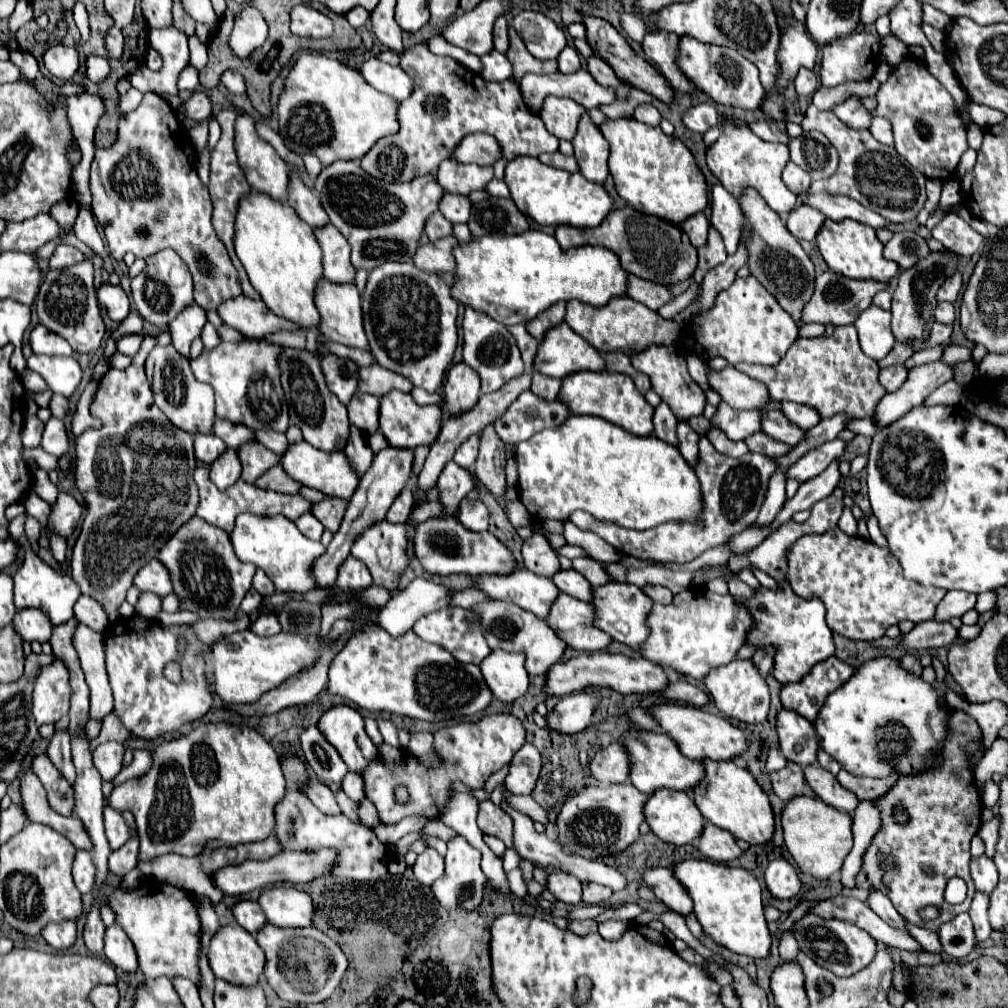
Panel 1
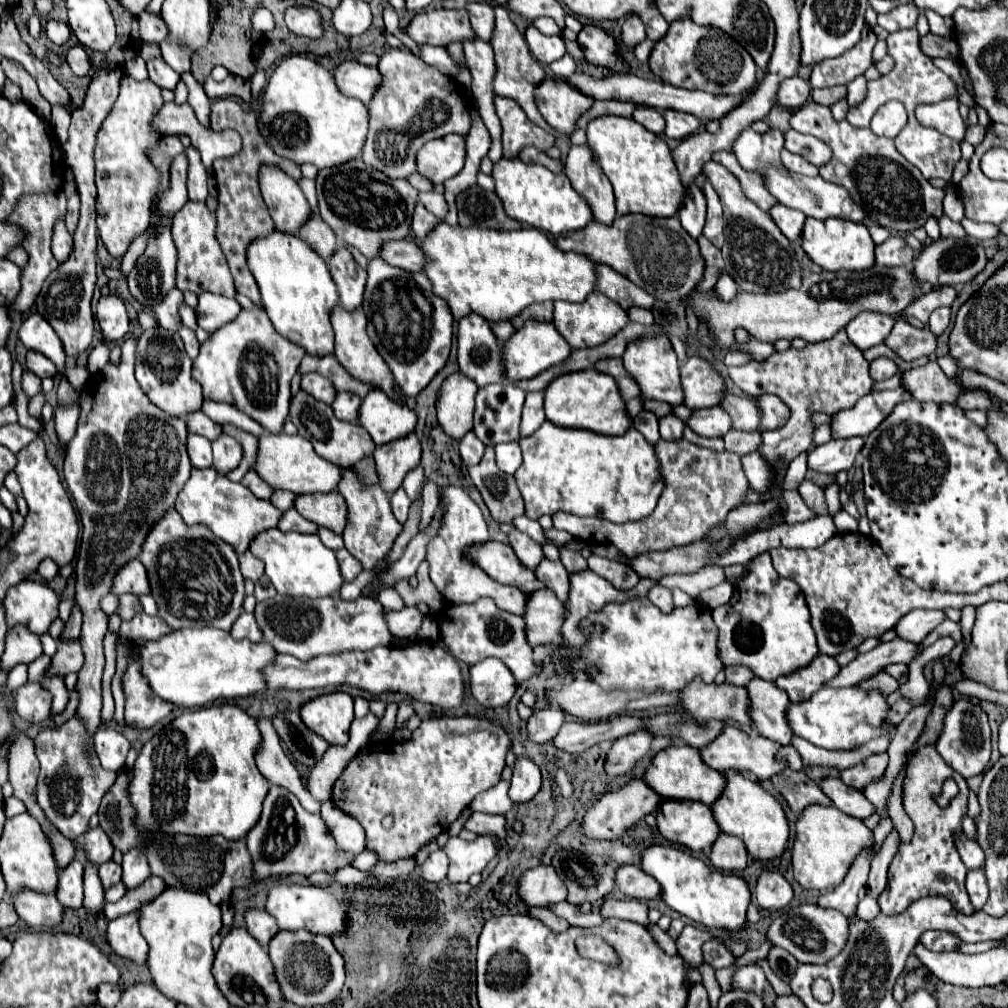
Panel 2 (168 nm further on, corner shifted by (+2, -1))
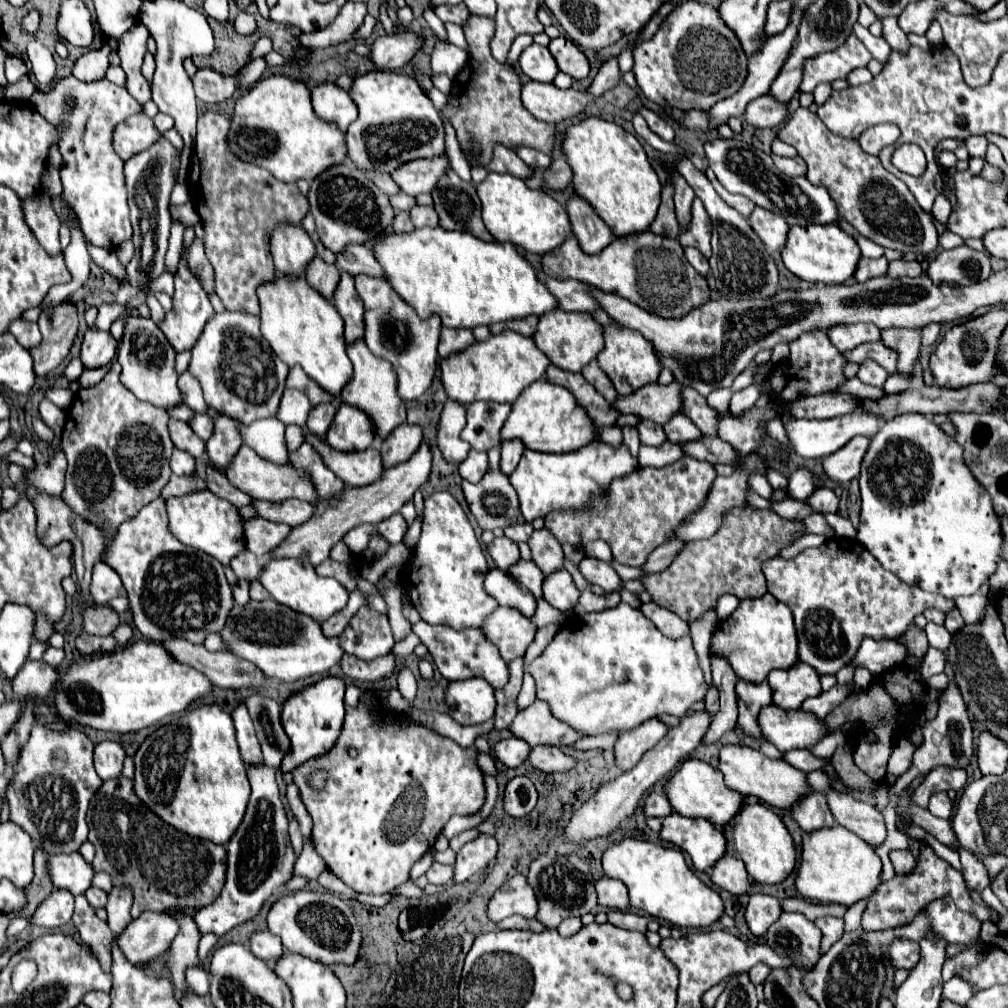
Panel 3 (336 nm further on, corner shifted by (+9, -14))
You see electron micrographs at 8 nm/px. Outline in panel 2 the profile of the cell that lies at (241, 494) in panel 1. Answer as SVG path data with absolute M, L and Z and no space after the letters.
M213 467L209 469L193 469L189 481L185 483L183 491L177 497L177 507L175 507L183 521L187 525L197 525L203 523L207 525L217 537L227 541L239 555L247 551L249 541L271 527L277 527L279 519L283 517L283 511L277 509L271 501L257 499L247 491L243 483L233 483L227 477L221 477L215 473Z

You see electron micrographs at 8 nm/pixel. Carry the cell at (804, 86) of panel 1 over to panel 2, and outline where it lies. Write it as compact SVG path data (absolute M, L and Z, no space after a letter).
M799 75L789 77L781 83L779 91L777 91L777 103L791 109L791 107L803 107L809 101L811 95L811 87L805 79L801 79Z

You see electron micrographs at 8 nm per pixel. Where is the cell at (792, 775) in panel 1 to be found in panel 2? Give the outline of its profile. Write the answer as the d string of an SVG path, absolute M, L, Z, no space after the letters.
M785 769L783 773L773 775L771 783L785 797L791 811L795 811L795 813L801 813L807 805L813 805L813 803L831 805L827 795L819 789L819 785L813 779L807 777L807 773L803 769L801 771Z

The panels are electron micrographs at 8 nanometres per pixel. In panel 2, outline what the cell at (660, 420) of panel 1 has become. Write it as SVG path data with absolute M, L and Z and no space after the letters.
M641 411L635 419L633 419L633 427L639 431L639 433L643 433L645 435L645 439L649 441L649 443L657 443L659 439L661 439L661 435L659 435L659 419L655 417L655 413L651 413L651 411Z

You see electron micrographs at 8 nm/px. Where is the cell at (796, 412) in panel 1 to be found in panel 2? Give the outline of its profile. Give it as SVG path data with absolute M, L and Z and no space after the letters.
M761 395L757 399L759 407L761 407L761 427L763 431L769 431L769 429L779 429L787 423L789 419L789 407L777 397L777 395Z

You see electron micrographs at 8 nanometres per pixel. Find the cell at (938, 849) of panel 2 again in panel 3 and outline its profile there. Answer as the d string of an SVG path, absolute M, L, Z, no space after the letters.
M924 846L922 854L920 854L920 860L918 860L918 866L916 866L916 870L912 874L908 874L908 876L896 876L896 878L880 884L876 888L876 892L866 902L860 926L866 932L878 932L878 930L886 930L886 928L896 928L896 926L910 924L912 918L916 914L920 914L922 908L928 902L932 902L936 898L942 898L944 894L952 894L952 898L954 898L954 902L956 902L956 906L960 910L972 912L980 920L990 920L990 912L994 908L990 908L988 904L976 904L970 898L970 894L968 894L968 888L964 884L962 874L958 870L954 870L946 860L942 860L940 856L936 856L930 846Z

